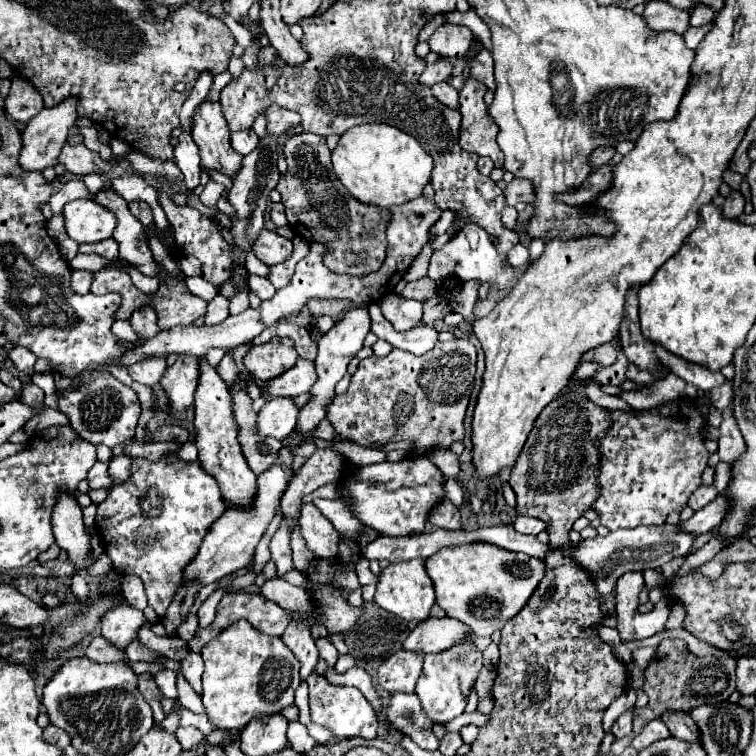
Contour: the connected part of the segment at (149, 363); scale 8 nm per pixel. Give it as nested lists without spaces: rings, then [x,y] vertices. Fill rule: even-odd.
[[[158,356],[158,360],[140,360],[138,364],[128,368],[128,374],[132,376],[132,380],[146,384],[146,386],[156,386],[158,380],[164,376],[166,372],[166,360],[162,360]]]

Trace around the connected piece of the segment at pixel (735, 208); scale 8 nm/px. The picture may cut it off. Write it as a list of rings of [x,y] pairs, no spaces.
[[[734,190],[726,196],[724,206],[722,206],[722,214],[726,218],[738,218],[742,212],[744,212],[744,196],[738,190]]]

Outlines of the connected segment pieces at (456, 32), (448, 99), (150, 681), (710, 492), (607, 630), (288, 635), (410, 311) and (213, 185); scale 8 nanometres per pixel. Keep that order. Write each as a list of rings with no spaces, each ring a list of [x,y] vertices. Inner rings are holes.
[[[442,24],[430,36],[428,44],[430,44],[432,52],[436,52],[436,54],[440,54],[444,58],[462,58],[470,48],[472,38],[474,36],[466,26]]]
[[[438,82],[436,86],[432,86],[432,94],[434,94],[442,104],[446,104],[448,108],[458,110],[458,90],[452,88],[448,82]]]
[[[142,674],[140,676],[140,682],[138,682],[138,690],[142,692],[142,696],[148,700],[148,704],[152,706],[154,710],[154,722],[162,722],[164,720],[164,710],[160,706],[160,698],[162,698],[162,692],[156,688],[154,684],[154,676],[152,674]]]
[[[710,484],[710,486],[700,486],[700,488],[690,496],[688,506],[690,506],[692,510],[700,510],[700,508],[704,508],[706,504],[710,504],[716,496],[718,496],[718,490],[716,490],[712,484]]]
[[[601,626],[598,630],[600,638],[610,646],[620,646],[622,644],[617,629],[608,626]]]
[[[290,622],[282,640],[288,648],[292,648],[294,656],[300,662],[300,676],[306,680],[318,662],[318,648],[310,636],[310,628],[304,622]]]
[[[388,294],[380,302],[384,318],[394,326],[398,332],[408,332],[410,328],[420,324],[422,318],[422,302],[408,300],[396,294]]]
[[[210,180],[210,182],[204,186],[202,194],[200,194],[200,202],[202,202],[204,206],[216,210],[216,202],[218,202],[218,198],[220,198],[222,192],[224,192],[224,184]]]

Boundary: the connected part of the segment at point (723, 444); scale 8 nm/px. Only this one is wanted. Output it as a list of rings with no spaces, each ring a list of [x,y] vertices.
[[[724,408],[722,424],[720,424],[718,430],[720,430],[720,438],[718,438],[720,460],[734,464],[734,460],[738,460],[740,454],[746,450],[746,444],[742,440],[742,434],[738,430],[738,424],[736,424],[730,408]]]

